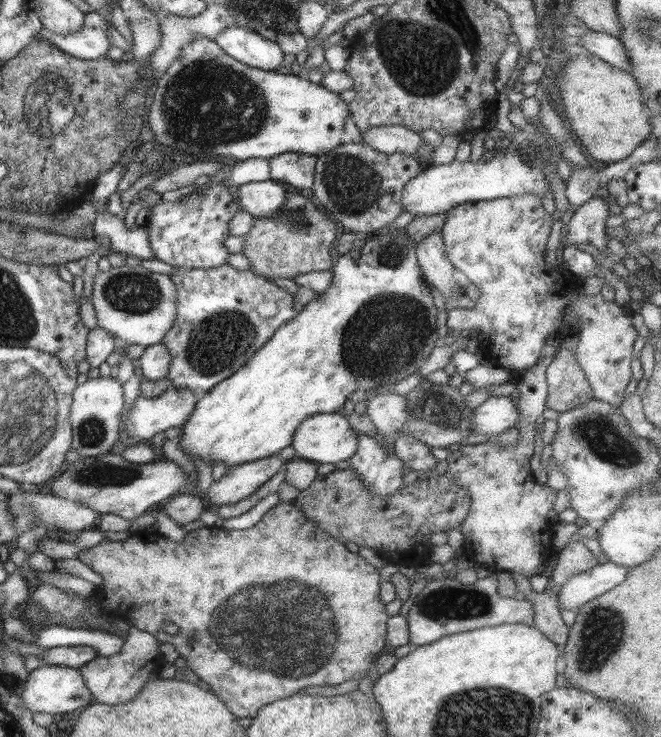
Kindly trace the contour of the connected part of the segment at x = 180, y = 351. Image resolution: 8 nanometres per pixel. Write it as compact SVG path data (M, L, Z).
M228 264L221 268L175 268L169 274L175 289L175 318L173 326L161 340L170 354L170 363L165 379L172 386L186 388L199 398L220 380L225 380L267 343L277 328L283 327L296 314L293 297L271 280L256 276L250 271L241 271Z

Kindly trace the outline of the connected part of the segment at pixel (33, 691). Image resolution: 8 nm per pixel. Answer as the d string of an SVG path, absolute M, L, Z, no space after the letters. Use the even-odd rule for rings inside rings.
M40 664L28 674L23 691L19 696L25 710L45 714L63 714L76 708L88 707L92 696L89 689L83 685L83 679L77 669L63 666L47 666Z

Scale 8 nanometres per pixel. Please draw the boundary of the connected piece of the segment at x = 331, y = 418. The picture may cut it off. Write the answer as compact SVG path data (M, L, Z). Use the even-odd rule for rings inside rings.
M319 413L304 418L291 435L290 445L294 450L294 458L310 463L335 464L347 460L356 449L357 434L351 430L345 415L337 413Z

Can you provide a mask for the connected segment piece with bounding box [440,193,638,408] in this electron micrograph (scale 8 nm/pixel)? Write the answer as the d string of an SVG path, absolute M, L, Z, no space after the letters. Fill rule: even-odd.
M519 193L495 200L465 202L451 208L446 214L445 224L440 230L445 255L453 269L459 270L480 291L475 306L471 309L452 308L446 310L448 332L477 330L478 354L491 366L504 368L513 376L528 369L539 360L540 352L553 330L563 337L576 336L578 345L574 355L589 383L592 398L617 407L623 400L625 388L631 380L629 362L633 352L633 341L638 333L631 323L631 306L619 306L614 301L603 301L601 295L577 298L577 283L570 277L569 284L559 279L553 267L544 261L545 243L549 224L553 220L533 193ZM575 318L577 323L569 323Z

